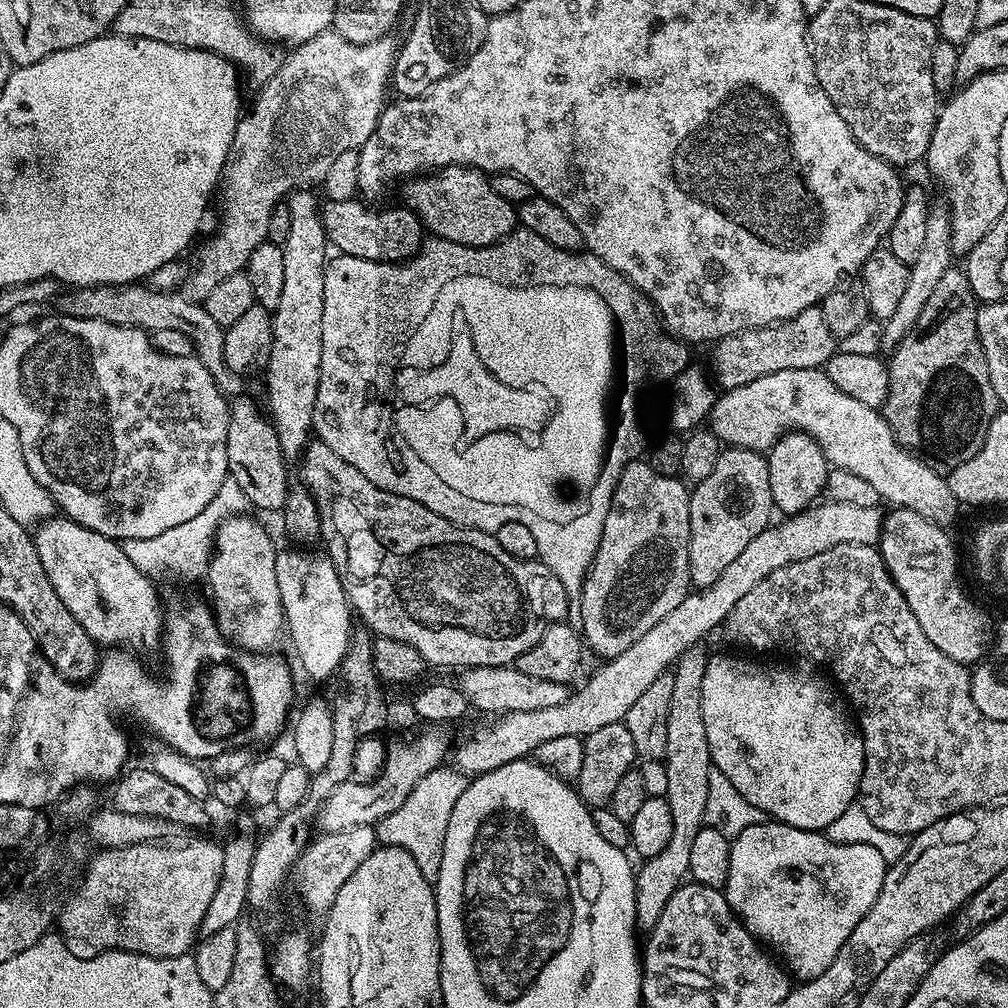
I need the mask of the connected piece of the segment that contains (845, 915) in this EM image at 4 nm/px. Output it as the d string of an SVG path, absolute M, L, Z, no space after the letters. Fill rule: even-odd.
M765 822L748 826L746 830L742 830L742 834L738 834L731 841L729 878L722 891L733 912L740 917L740 923L756 937L761 945L767 946L783 961L787 971L793 977L800 976L796 978L805 981L818 978L818 974L822 974L822 970L826 970L826 966L830 966L830 962L834 962L834 958L838 954L838 950L842 950L846 938L850 938L850 934L854 934L854 926L858 926L858 922L862 922L862 918L866 918L870 906L874 906L883 884L881 855L873 851L871 846L836 844L832 840L825 840L823 835L809 834L804 828L796 828L790 822Z

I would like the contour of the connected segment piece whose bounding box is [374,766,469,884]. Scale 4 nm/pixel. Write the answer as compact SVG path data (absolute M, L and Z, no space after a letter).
M441 766L426 774L426 777L414 786L410 797L406 798L402 806L376 822L374 827L377 843L383 847L406 849L418 864L422 876L434 884L441 870L442 848L445 846L451 811L462 796L468 781L463 772L450 766Z

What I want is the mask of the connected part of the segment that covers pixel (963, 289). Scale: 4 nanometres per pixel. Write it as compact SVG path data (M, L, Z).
M959 266L948 268L922 306L918 322L900 345L891 349L892 360L887 361L888 396L883 418L906 451L937 470L970 462L982 450L986 430L1001 411L978 338L977 304L967 271Z

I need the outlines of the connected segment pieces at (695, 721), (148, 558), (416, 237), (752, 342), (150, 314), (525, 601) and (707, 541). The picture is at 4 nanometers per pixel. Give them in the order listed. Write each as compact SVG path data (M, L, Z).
M700 646L687 648L680 659L674 665L674 694L670 697L670 718L666 722L666 754L664 765L666 766L666 799L670 806L670 814L674 817L674 834L670 843L662 850L662 854L654 854L639 865L636 872L636 927L641 933L651 932L652 927L662 918L662 910L666 910L666 902L685 883L690 872L690 854L693 850L693 841L697 837L700 828L705 827L704 815L706 814L706 793L710 791L710 774L712 767L712 755L710 746L706 742L706 722L704 721L704 675L708 665L709 653L704 653Z
M232 476L226 477L218 494L206 505L206 510L194 518L174 526L174 530L165 530L158 534L158 538L134 538L127 541L125 554L142 570L147 576L159 578L159 576L196 576L205 571L208 567L209 559L212 555L212 545L216 538L216 532L220 528L220 523L228 519L229 516L237 515L236 500L238 493L236 483Z
M353 198L346 202L323 201L320 218L322 230L326 234L329 245L337 253L354 258L366 258L374 262L399 264L411 260L420 251L420 245L426 239L426 229L421 220L409 208L380 208L375 212L367 208L359 199Z
M817 306L768 328L751 328L724 336L715 341L713 348L716 349L712 352L711 371L715 383L721 389L729 390L746 386L748 382L754 382L754 378L766 378L766 374L774 374L778 370L824 368L838 350L838 341L830 334L826 318L822 318L822 310Z
M133 282L123 286L114 284L93 284L90 288L65 291L54 301L55 311L62 316L73 316L83 320L105 320L111 324L121 324L124 328L142 328L151 334L158 330L182 330L186 334L191 351L196 359L210 370L220 391L229 398L235 398L245 391L245 381L234 374L224 361L224 329L210 314L206 314L203 303L188 299L176 290L157 290Z
M318 438L313 439L305 448L298 467L300 467L301 476L299 479L318 506L323 551L332 559L332 565L338 570L352 612L365 624L361 625L373 637L398 638L398 642L406 642L406 646L414 646L414 650L422 654L425 665L431 667L433 664L436 668L463 670L478 666L502 666L503 664L511 665L522 654L526 654L526 650L530 650L530 646L534 646L538 638L542 638L549 624L563 621L567 617L564 616L570 611L567 595L564 593L562 584L558 582L558 578L552 575L552 571L541 564L539 559L519 560L506 554L506 550L498 546L493 533L479 532L473 528L459 528L454 522L442 518L442 514L434 514L434 510L426 510L426 506L422 506L422 502L414 502L414 498L402 498L390 490L382 490L374 486L370 478L362 475L362 470L350 466L350 462L342 462L342 458L338 458L338 454L334 454L334 450L330 450L330 446L323 444Z
M725 447L721 451L718 463L714 465L713 472L707 478L695 481L694 487L691 489L688 501L690 502L690 546L688 547L688 579L693 589L708 588L714 582L718 582L718 578L722 574L722 570L726 570L726 566L730 566L730 562L734 562L734 558L738 558L738 554L742 554L742 550L746 550L746 546L750 542L754 542L754 538L758 538L758 534L762 534L762 530L769 527L770 521L774 516L772 506L772 495L770 494L770 470L768 469L768 461L761 453L754 450L746 450L745 448Z

